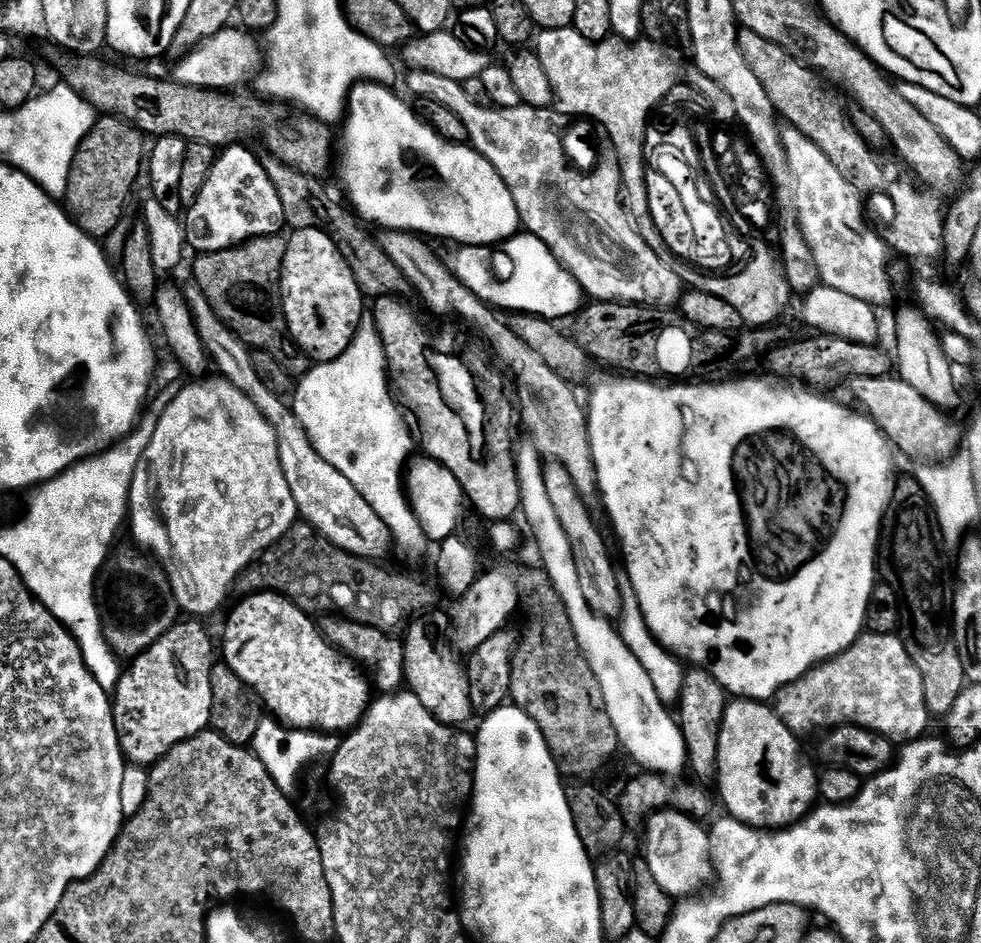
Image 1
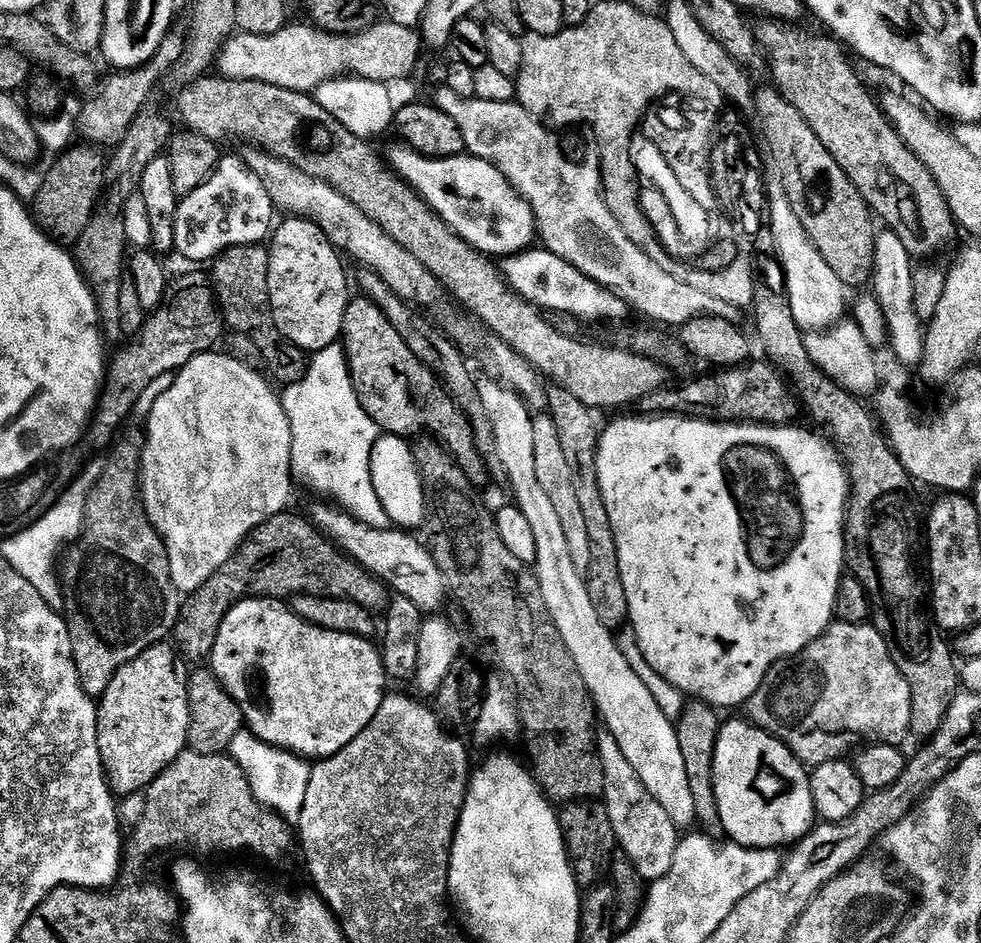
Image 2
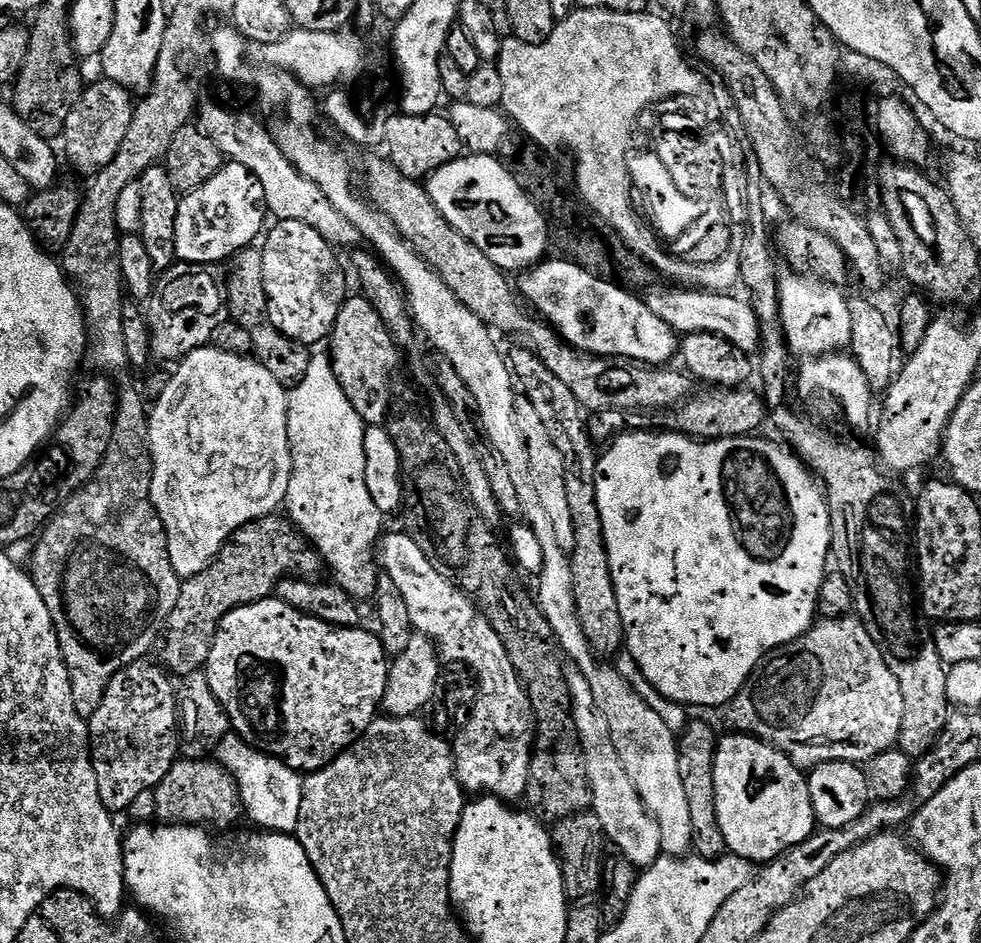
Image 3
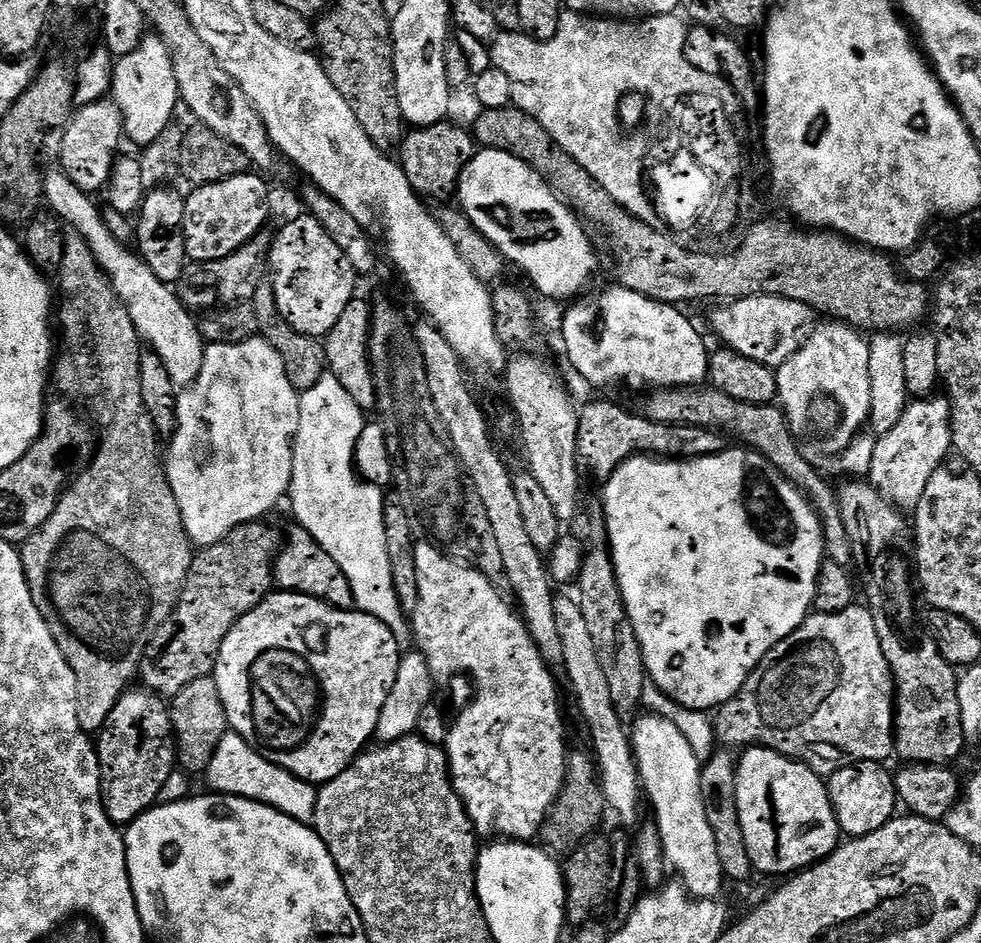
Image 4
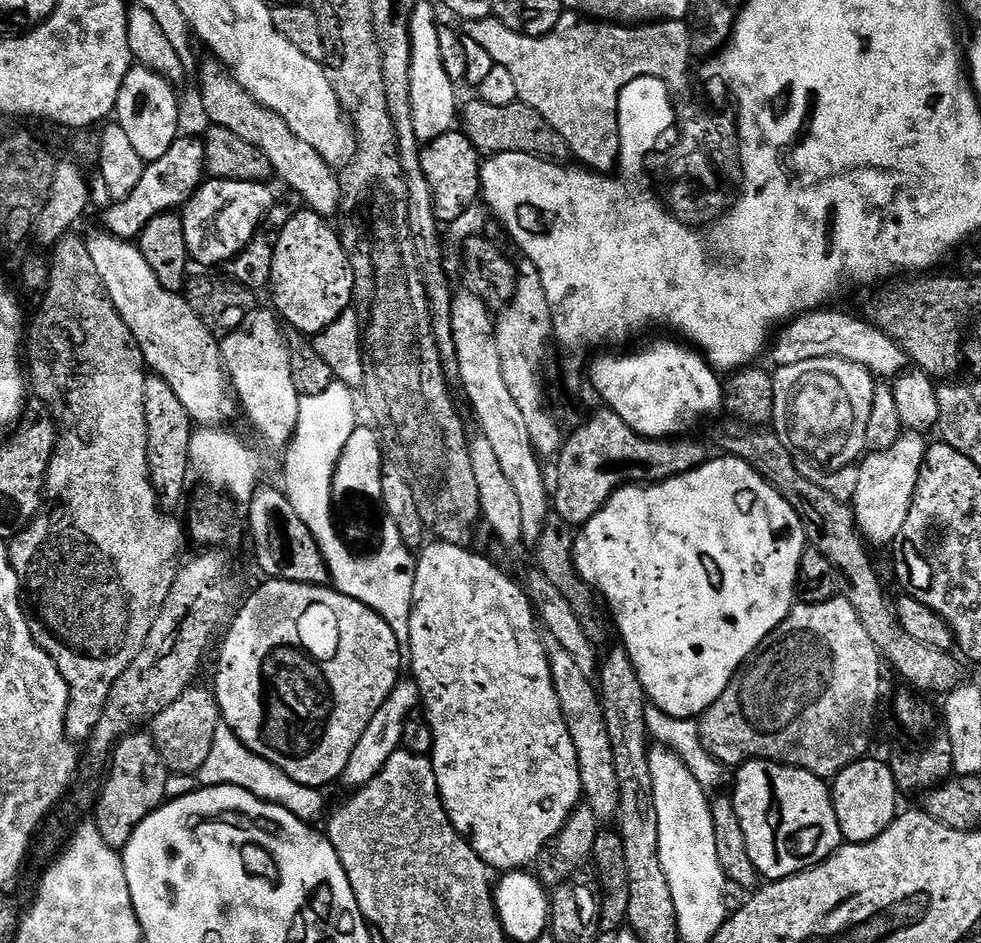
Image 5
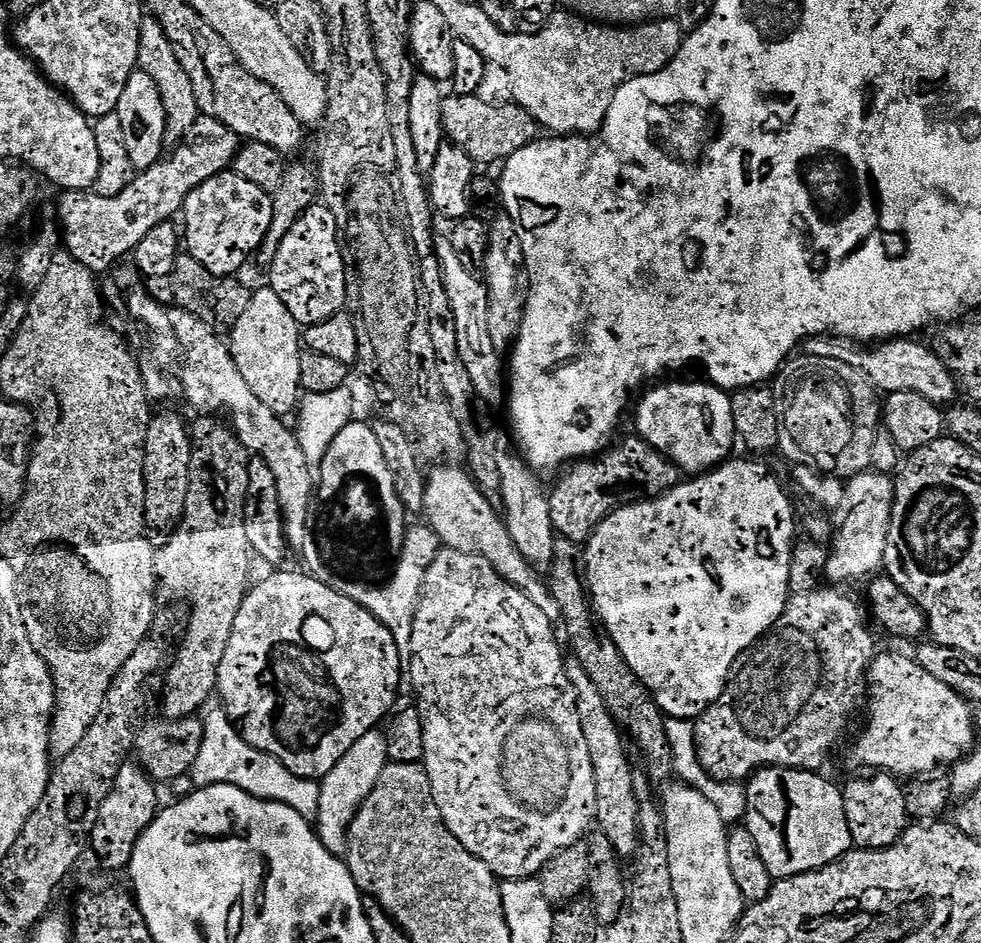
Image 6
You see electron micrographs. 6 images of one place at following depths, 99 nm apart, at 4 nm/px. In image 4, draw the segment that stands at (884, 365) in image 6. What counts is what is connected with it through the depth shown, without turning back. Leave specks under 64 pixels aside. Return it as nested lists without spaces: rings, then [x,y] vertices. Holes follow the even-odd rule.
[[[748,296],[725,308],[728,309],[716,316],[716,332],[724,339],[721,341],[733,352],[741,352],[746,358],[754,358],[754,362],[762,362],[773,370],[798,351],[802,340],[796,335],[804,327],[807,329],[814,319],[811,308],[785,296]]]

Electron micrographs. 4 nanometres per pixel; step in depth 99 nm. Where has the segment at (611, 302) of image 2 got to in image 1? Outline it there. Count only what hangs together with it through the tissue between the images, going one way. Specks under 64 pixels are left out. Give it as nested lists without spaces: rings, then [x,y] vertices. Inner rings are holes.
[[[517,234],[503,244],[460,246],[455,250],[450,259],[452,272],[461,284],[493,309],[509,308],[512,314],[543,316],[560,322],[579,312],[585,303],[586,295],[579,282],[536,236]]]

